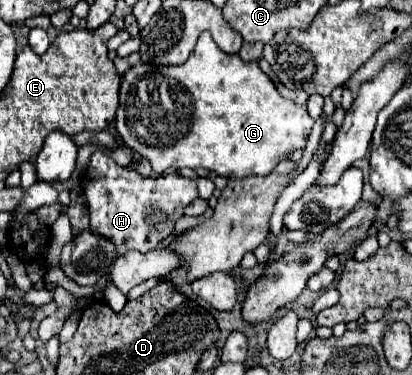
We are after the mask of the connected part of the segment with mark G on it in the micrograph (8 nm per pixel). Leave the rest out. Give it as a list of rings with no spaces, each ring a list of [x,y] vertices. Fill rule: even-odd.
[[[207,31],[199,37],[195,51],[183,65],[153,67],[137,63],[131,67],[123,77],[119,99],[117,133],[125,145],[153,165],[155,173],[189,167],[215,171],[221,177],[267,175],[279,161],[305,147],[315,123],[307,107],[279,95],[255,61],[245,63],[239,55],[223,53]],[[143,81],[147,95],[155,95],[155,103],[161,105],[159,115],[153,115],[161,121],[151,121],[153,127],[141,123],[141,115],[147,115],[151,107],[139,97],[143,95],[139,91]],[[163,125],[165,129],[161,129]]]

